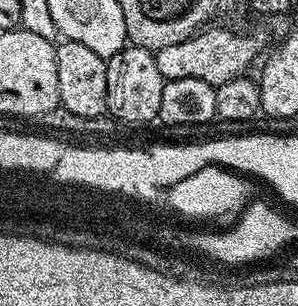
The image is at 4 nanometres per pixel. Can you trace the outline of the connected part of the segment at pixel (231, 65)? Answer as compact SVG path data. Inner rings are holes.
M210 25L174 47L155 50L158 69L165 81L196 78L218 88L226 81L243 76L250 63L264 47L264 37L260 33L240 33L219 25Z

